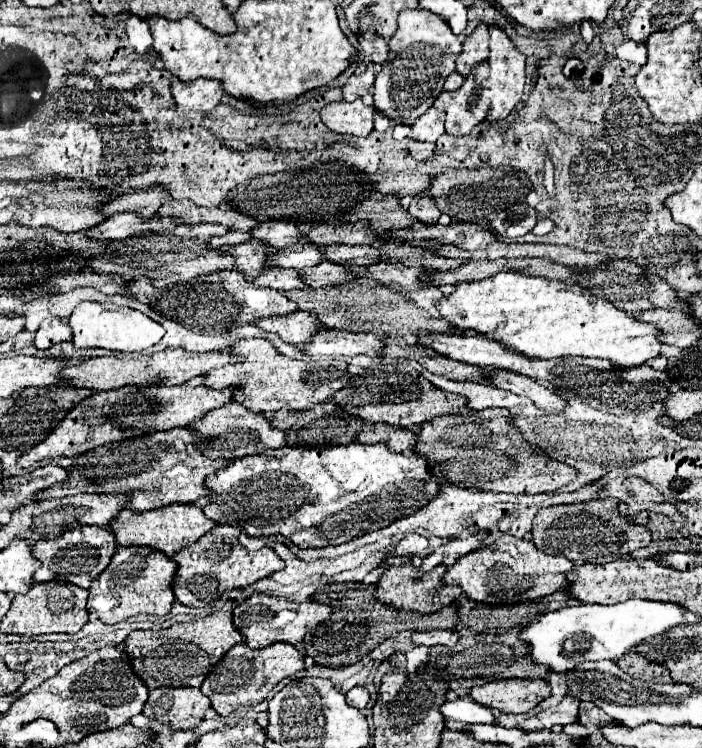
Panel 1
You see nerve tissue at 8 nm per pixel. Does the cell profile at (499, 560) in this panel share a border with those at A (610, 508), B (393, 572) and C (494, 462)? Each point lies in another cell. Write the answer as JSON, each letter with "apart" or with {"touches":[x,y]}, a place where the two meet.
{"A":{"touches":[549,554]},"B":{"touches":[450,584]},"C":"apart"}

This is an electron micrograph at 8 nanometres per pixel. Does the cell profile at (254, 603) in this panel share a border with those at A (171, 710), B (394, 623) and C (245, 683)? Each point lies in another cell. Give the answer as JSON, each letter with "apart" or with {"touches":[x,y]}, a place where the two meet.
{"A":"apart","B":{"touches":[324,620]},"C":{"touches":[268,644]}}

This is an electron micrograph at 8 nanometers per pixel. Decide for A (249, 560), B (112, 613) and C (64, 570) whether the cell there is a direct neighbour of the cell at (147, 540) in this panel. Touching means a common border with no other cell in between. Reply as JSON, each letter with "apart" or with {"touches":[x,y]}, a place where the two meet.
{"A":{"touches":[193,542]},"B":{"touches":[146,546]},"C":{"touches":[113,535]}}

